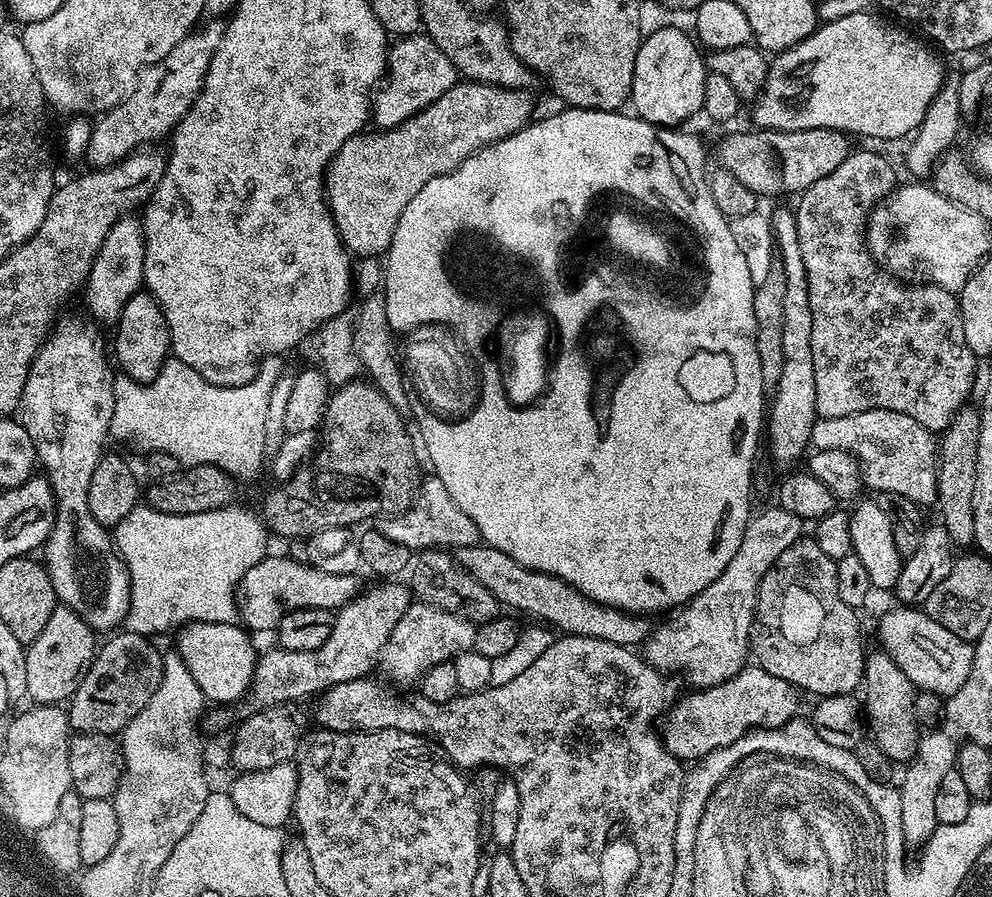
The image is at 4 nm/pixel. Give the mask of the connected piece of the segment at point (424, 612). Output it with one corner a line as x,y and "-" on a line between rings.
413,603
406,614
398,618
386,646
380,651
379,667
384,667
396,680
419,681
426,670
447,664
460,652
469,651
475,633
476,625
471,620
446,614
446,610
438,610
428,604

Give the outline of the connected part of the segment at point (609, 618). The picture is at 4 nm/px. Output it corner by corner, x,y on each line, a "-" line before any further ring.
481,542
474,546
457,548
454,552
456,563
468,572
475,580
482,582
490,594
501,606
508,604
525,612
528,616
537,616
537,621
559,630
570,636
589,636
602,638
606,642
623,644
625,646
640,646
648,639
650,627
643,615
623,612
617,608
607,608
605,604
594,602
588,596
583,596
577,588
572,588
564,580
539,572
533,568
522,566
514,558
510,558
502,550
490,548

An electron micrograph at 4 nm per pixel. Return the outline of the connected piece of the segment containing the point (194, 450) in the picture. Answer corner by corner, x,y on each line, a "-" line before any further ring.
267,356
260,364
260,372
248,384
223,388
217,384
206,382
202,374
190,370
175,358
169,359
149,384
139,384
123,374
113,379
114,414
110,429
113,437
120,440
137,440
144,450
159,450
174,454
181,465
213,464
221,468
227,476
237,481
252,480
266,464
264,439
266,438
266,406
270,402
270,392
274,390
274,382
285,375
285,361
278,356

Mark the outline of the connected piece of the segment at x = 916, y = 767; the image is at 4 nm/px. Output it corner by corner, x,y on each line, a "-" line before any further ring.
940,722
936,728
921,737
916,756
903,769
904,781
898,784
902,806
902,834
909,845
923,846
936,833
938,825
934,805
938,799
938,785
942,783
942,778
946,778
946,774
957,767
957,749
961,743
950,736
952,724

